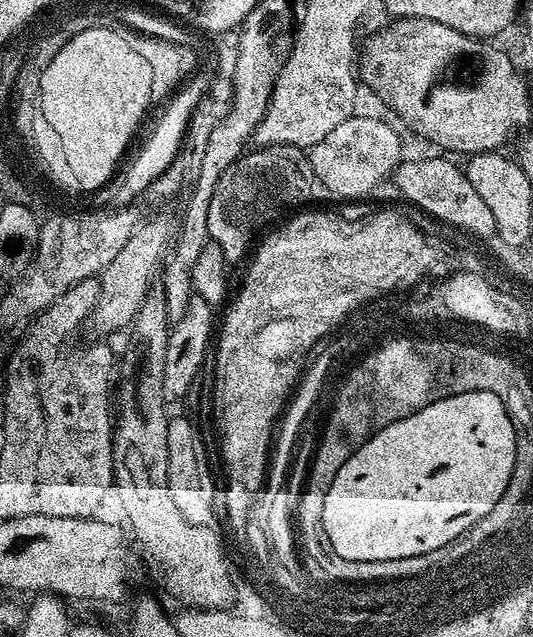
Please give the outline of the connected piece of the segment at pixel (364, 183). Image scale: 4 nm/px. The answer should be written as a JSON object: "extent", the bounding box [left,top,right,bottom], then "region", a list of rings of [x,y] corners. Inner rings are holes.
{"extent":[309,114,404,200],"region":[[[356,114],[336,126],[326,138],[309,150],[311,174],[323,183],[327,192],[343,200],[355,200],[367,196],[383,179],[390,177],[404,159],[403,144],[399,136],[383,120],[375,116]]]}

